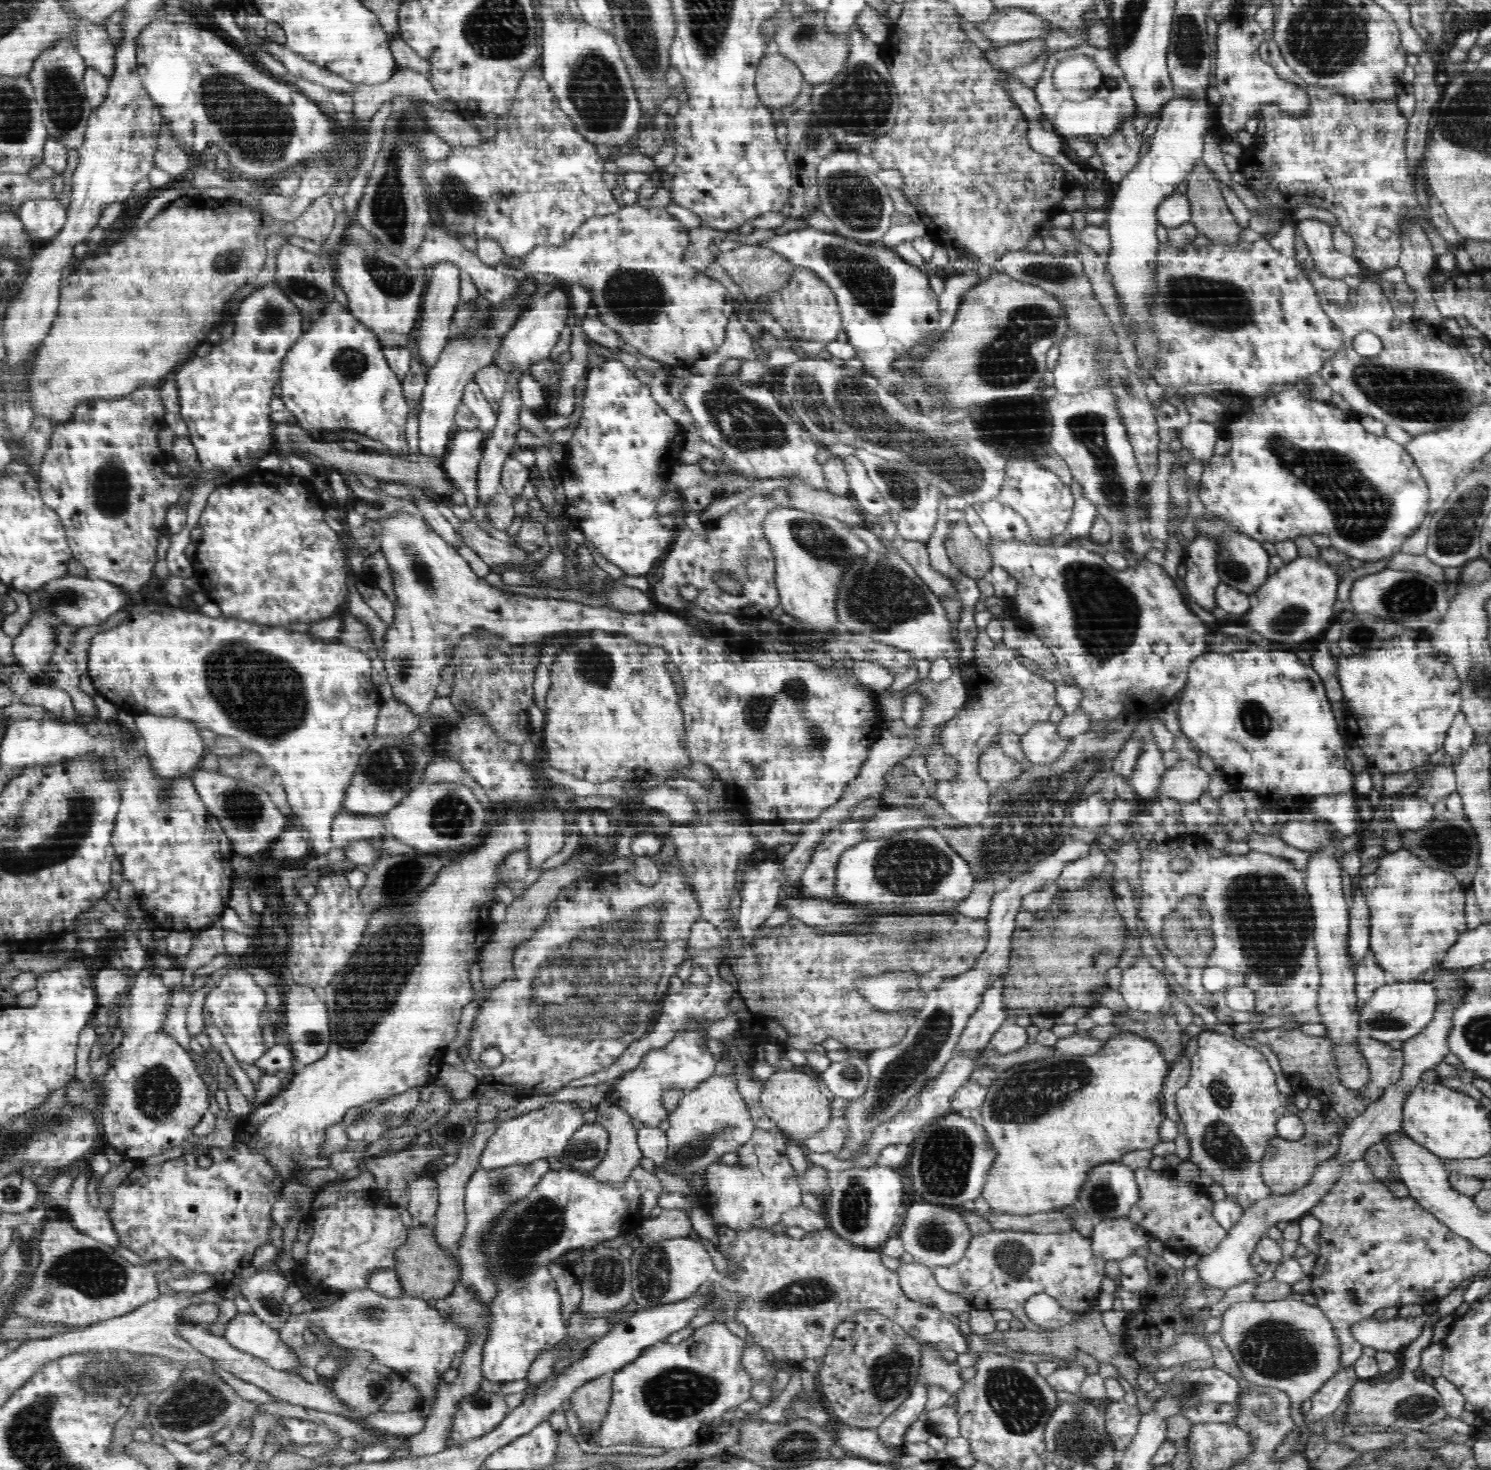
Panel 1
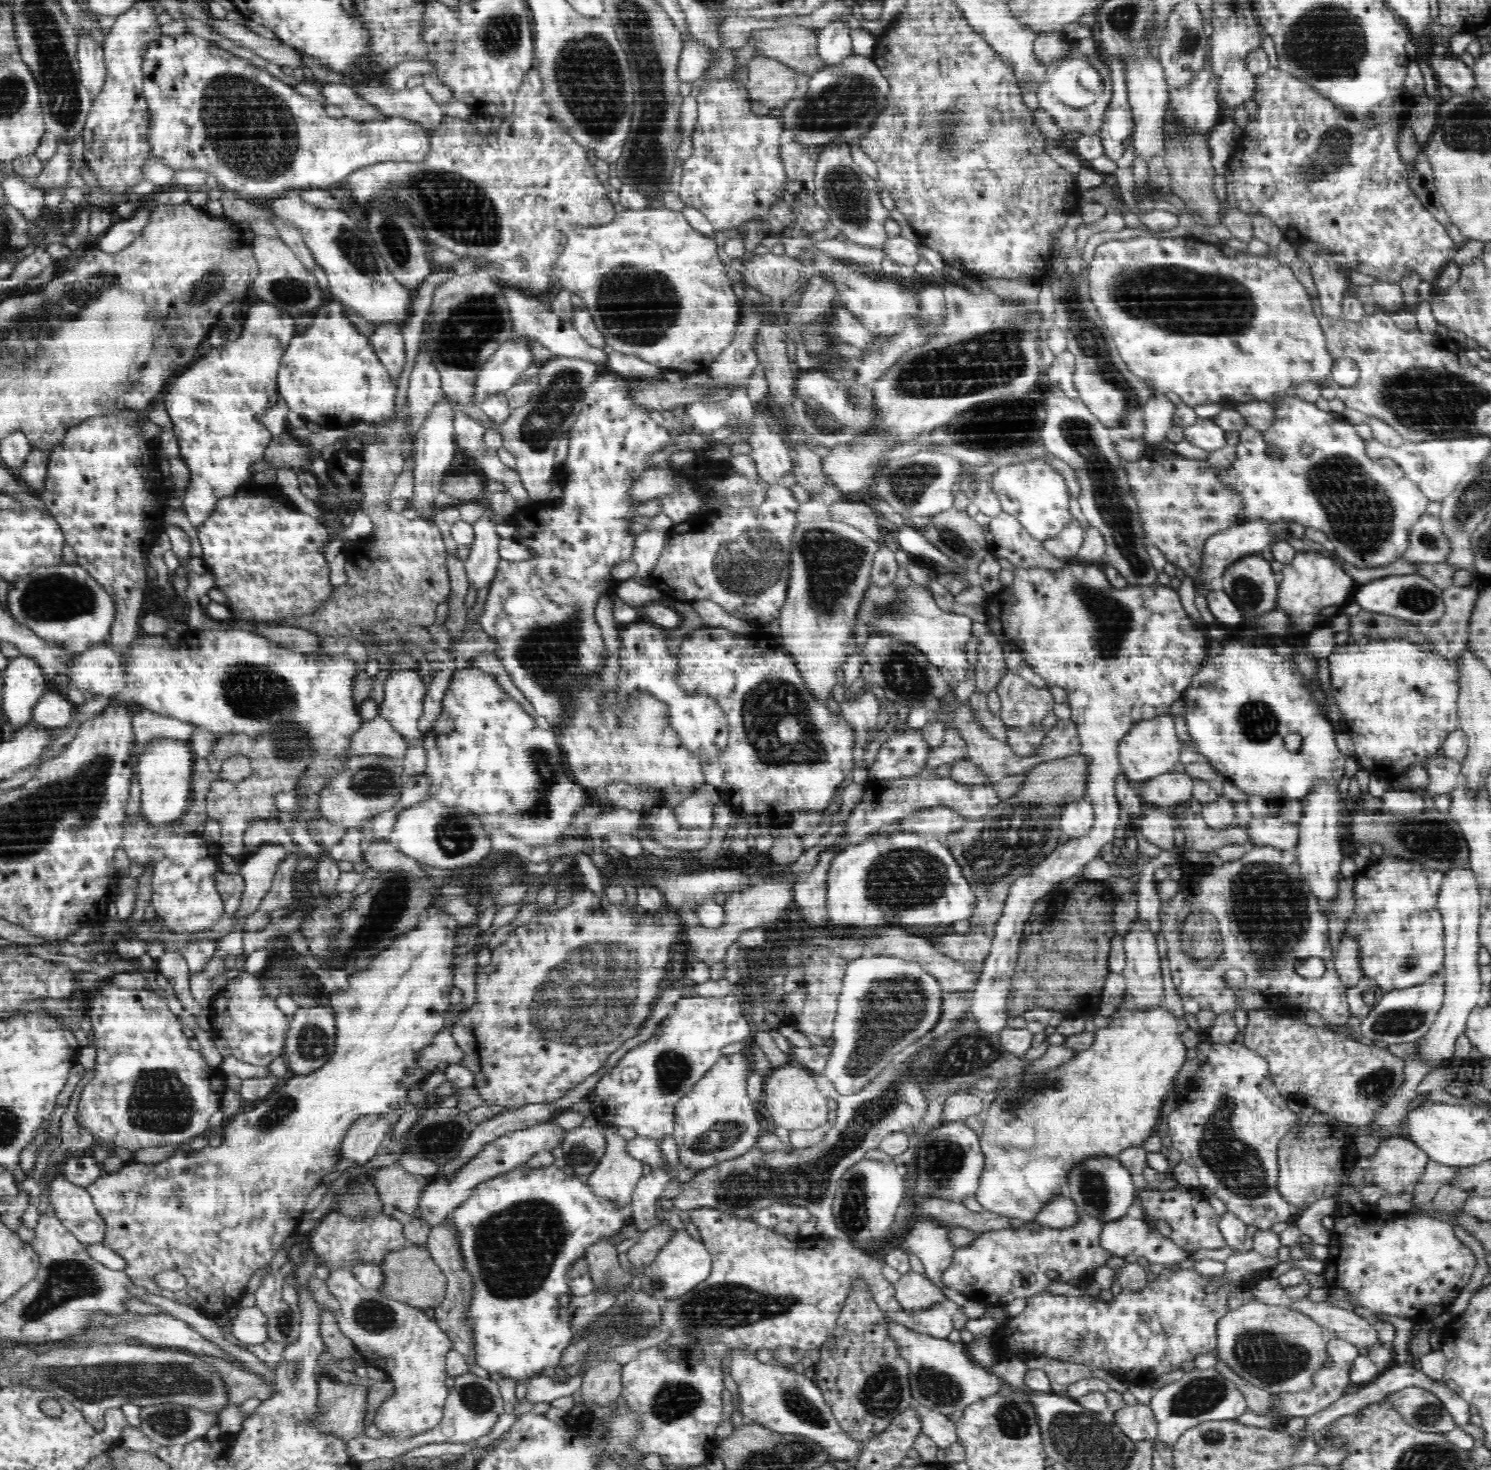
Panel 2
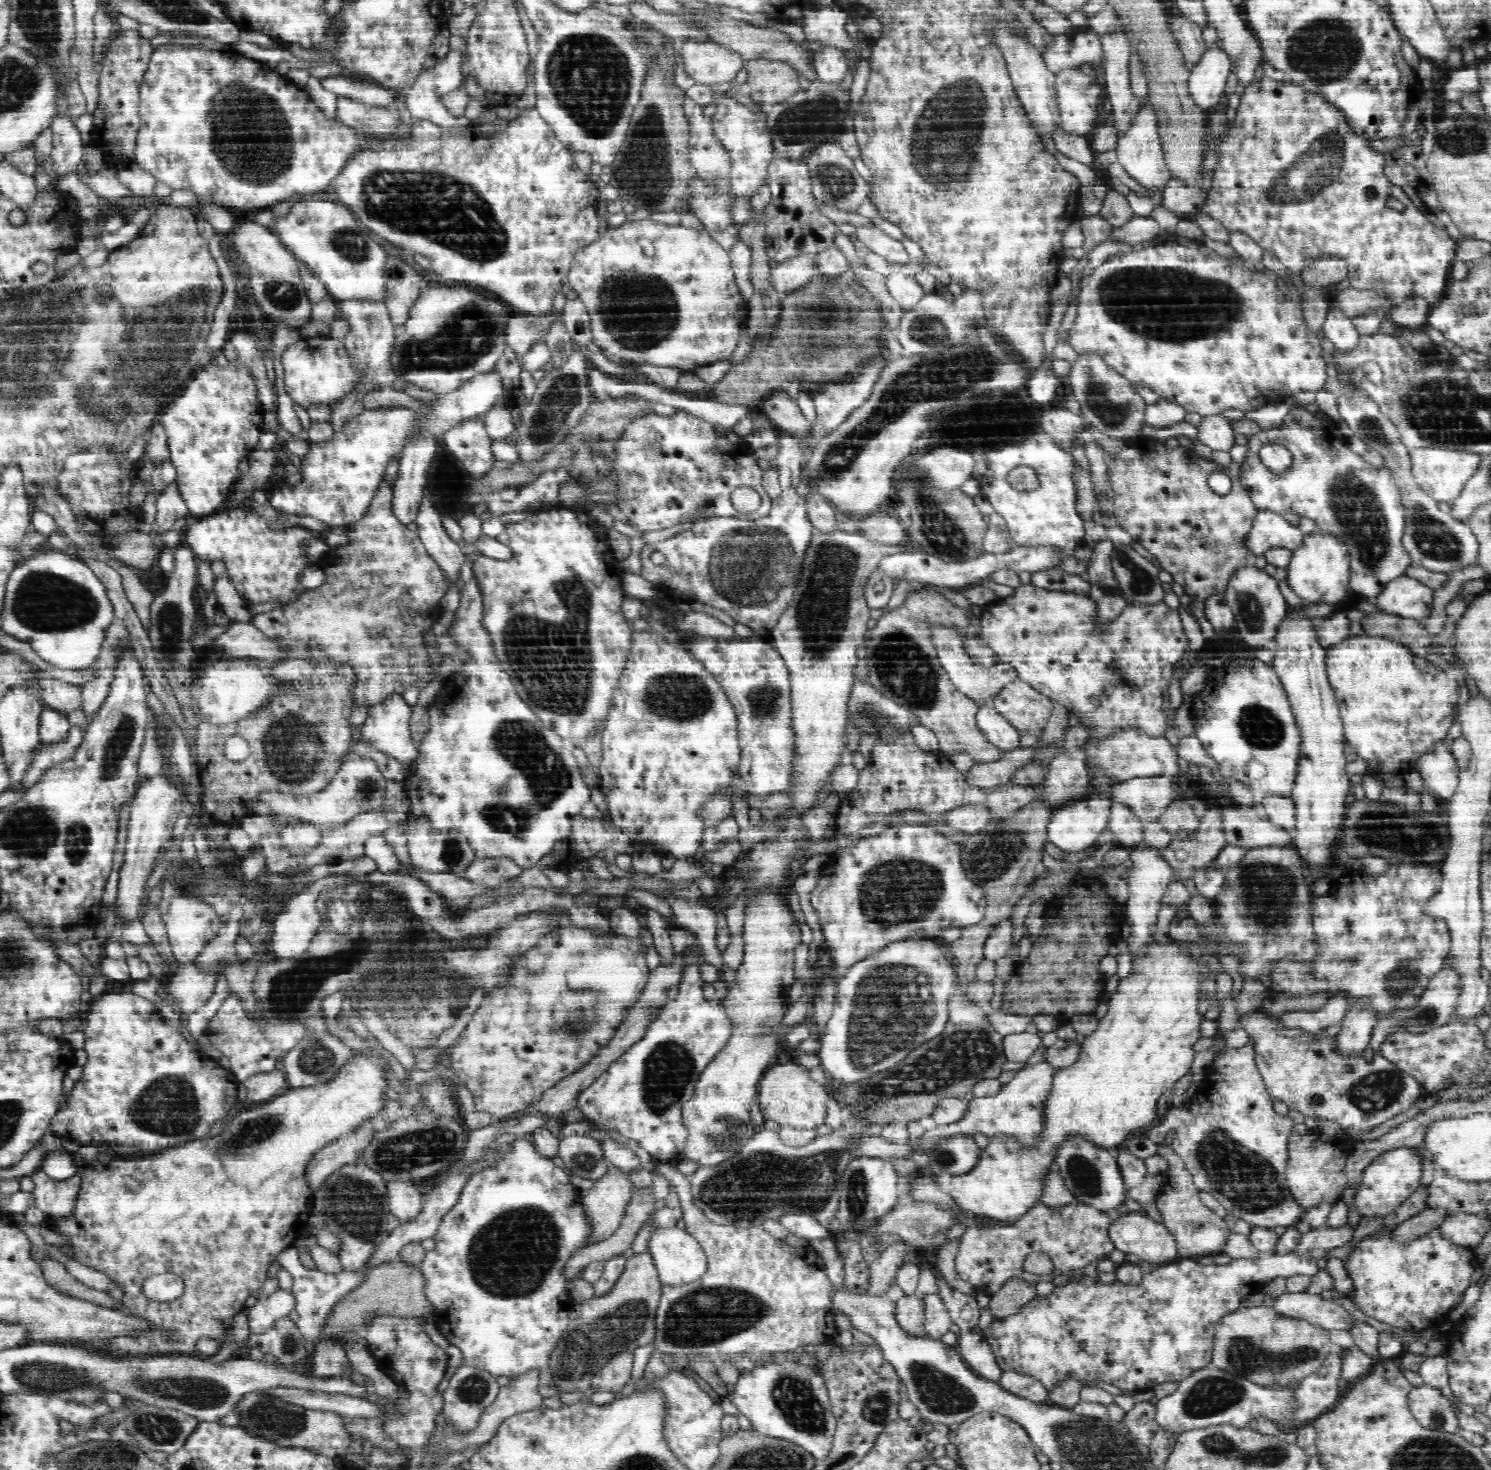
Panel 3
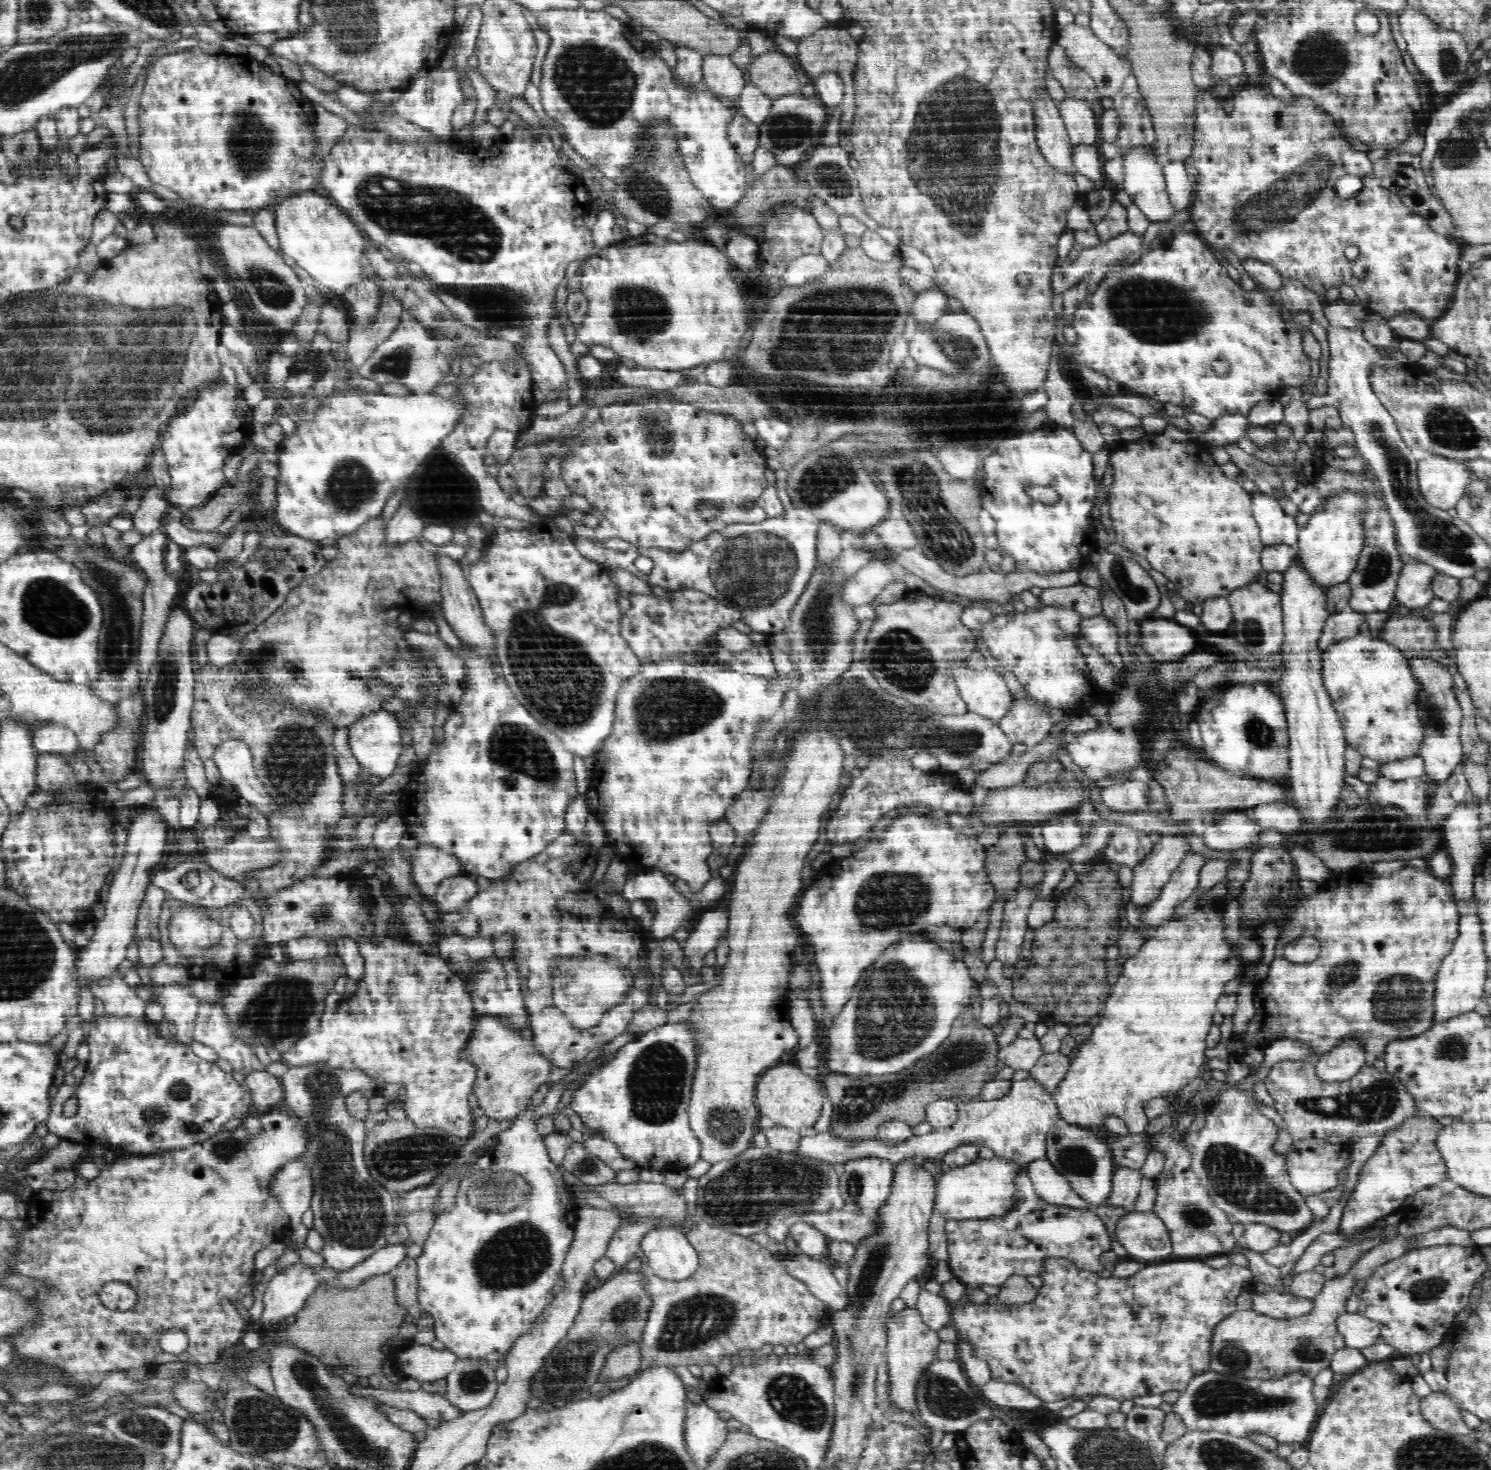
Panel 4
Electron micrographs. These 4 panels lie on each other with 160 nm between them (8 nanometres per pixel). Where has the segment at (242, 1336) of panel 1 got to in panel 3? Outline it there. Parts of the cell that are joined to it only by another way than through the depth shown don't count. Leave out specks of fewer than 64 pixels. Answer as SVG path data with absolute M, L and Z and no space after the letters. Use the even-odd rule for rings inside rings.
M276 1289L268 1296L257 1299L255 1305L249 1308L247 1319L252 1335L259 1336L272 1328L276 1320L288 1316L295 1308L294 1293L288 1290Z

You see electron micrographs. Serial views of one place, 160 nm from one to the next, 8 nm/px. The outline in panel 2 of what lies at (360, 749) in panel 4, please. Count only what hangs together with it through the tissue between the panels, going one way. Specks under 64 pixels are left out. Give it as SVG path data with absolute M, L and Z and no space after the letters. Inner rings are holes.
M402 670L391 673L386 679L384 690L384 700L378 705L377 716L385 718L402 735L407 748L413 748L426 740L418 728L422 700L426 694L418 672Z

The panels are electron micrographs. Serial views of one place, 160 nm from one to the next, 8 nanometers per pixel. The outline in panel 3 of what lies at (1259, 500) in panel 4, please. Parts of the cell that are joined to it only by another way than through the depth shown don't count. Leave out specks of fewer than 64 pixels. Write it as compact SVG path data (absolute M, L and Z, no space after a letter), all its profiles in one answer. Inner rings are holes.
M1258 511L1244 545L1254 556L1264 555L1265 551L1278 547L1294 552L1302 544L1304 536L1300 528L1292 526L1276 512Z

